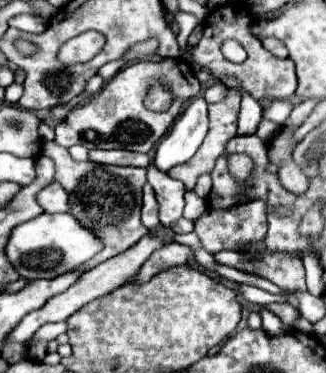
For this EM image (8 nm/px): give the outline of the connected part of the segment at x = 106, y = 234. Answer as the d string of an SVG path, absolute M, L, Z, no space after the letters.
M56 141L42 143L42 155L50 157L56 165L56 181L68 193L68 211L82 225L86 225L86 229L92 229L92 233L96 233L100 241L104 241L104 249L92 261L76 267L74 271L88 271L98 263L114 257L116 253L124 253L148 233L148 229L144 229L144 225L140 223L140 195L146 183L146 169L98 165L92 161L78 163L68 155L68 149L60 147Z

